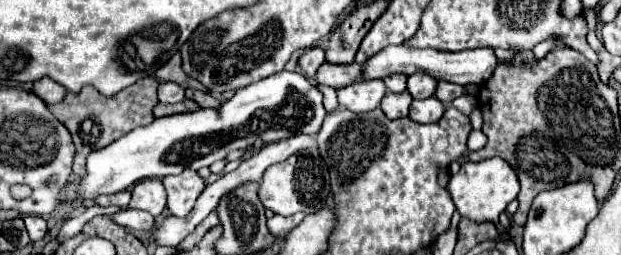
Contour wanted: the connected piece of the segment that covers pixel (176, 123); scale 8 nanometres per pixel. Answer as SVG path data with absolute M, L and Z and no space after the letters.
M281 71L273 77L261 79L245 89L239 89L233 99L225 101L219 111L197 109L195 113L179 113L159 117L147 127L137 127L113 145L91 151L85 161L85 177L65 183L59 191L59 203L93 201L99 195L111 195L141 179L163 179L165 175L179 175L183 169L201 169L225 159L233 149L247 149L255 139L279 141L295 135L297 131L315 135L321 129L325 109L323 93L303 79L299 73Z

